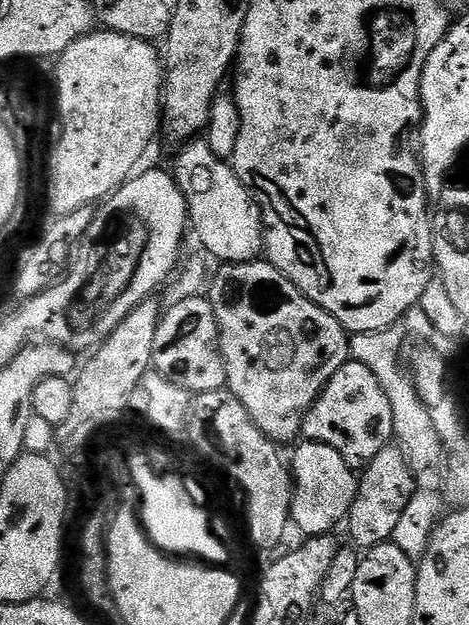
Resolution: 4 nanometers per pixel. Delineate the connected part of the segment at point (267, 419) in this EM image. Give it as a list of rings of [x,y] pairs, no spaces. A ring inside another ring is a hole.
[[[268,260],[230,262],[222,265],[220,269],[221,271],[214,278],[212,275],[211,281],[208,283],[207,297],[217,317],[217,338],[221,341],[221,355],[225,365],[225,380],[228,389],[233,391],[235,397],[243,404],[243,408],[247,408],[251,420],[255,420],[257,427],[268,438],[272,438],[278,444],[293,441],[293,443],[296,443],[301,434],[301,425],[305,419],[305,411],[311,409],[314,400],[321,395],[323,388],[331,380],[331,376],[335,376],[335,372],[339,372],[339,368],[343,368],[343,364],[350,361],[349,340],[351,335],[348,330],[344,330],[341,327],[339,320],[335,320],[335,316],[331,316],[331,312],[319,308],[319,304],[311,301],[294,282],[287,280],[287,276],[283,276],[283,272],[279,272],[279,268],[275,268],[272,262]]]

